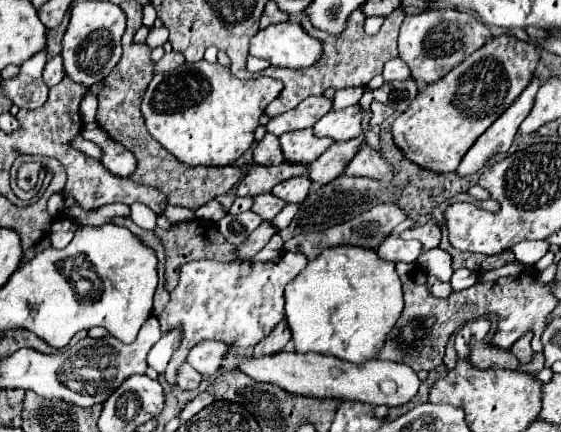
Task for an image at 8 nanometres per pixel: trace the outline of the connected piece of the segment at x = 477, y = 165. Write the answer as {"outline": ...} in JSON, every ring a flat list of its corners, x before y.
{"outline":[[534,77,530,81,530,85,518,95,518,101,514,101,490,127,486,133,482,133,474,147,470,147,470,151,464,155,462,163,458,165,458,175,472,175,476,171,480,171,484,167,484,163,498,155,508,151,508,147,514,141,514,135,518,131,518,125,526,119,526,115,530,113,532,105,534,105,534,95,538,93,538,89,542,87,542,79]]}

